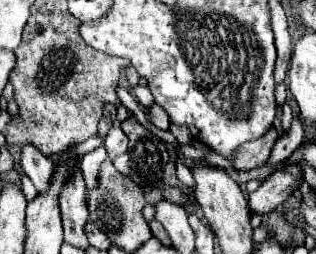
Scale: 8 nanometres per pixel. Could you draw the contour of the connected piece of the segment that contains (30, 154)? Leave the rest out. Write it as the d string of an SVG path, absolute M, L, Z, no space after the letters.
M24 144L20 164L28 174L28 178L34 182L38 194L50 188L50 174L54 174L54 162L50 162L38 148Z

